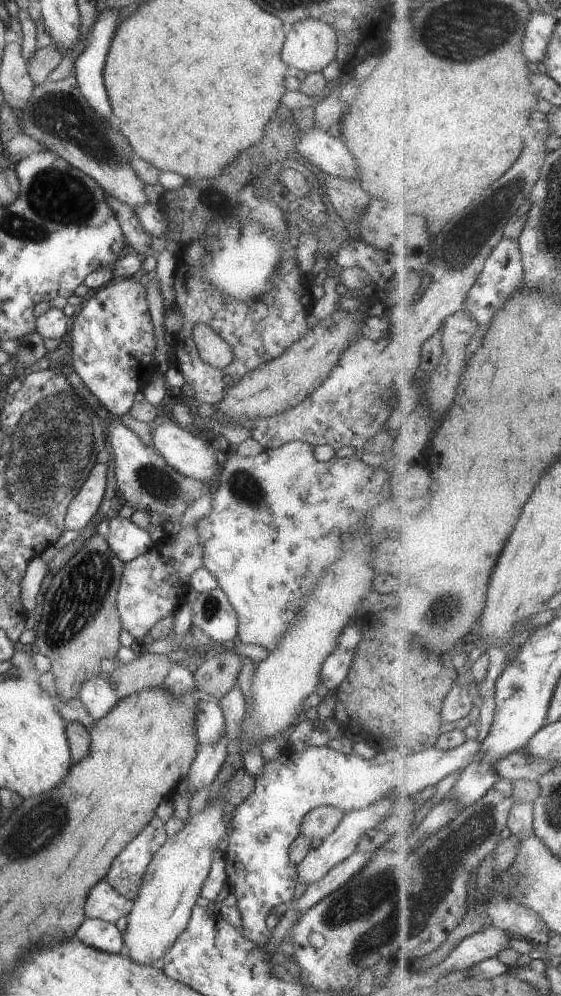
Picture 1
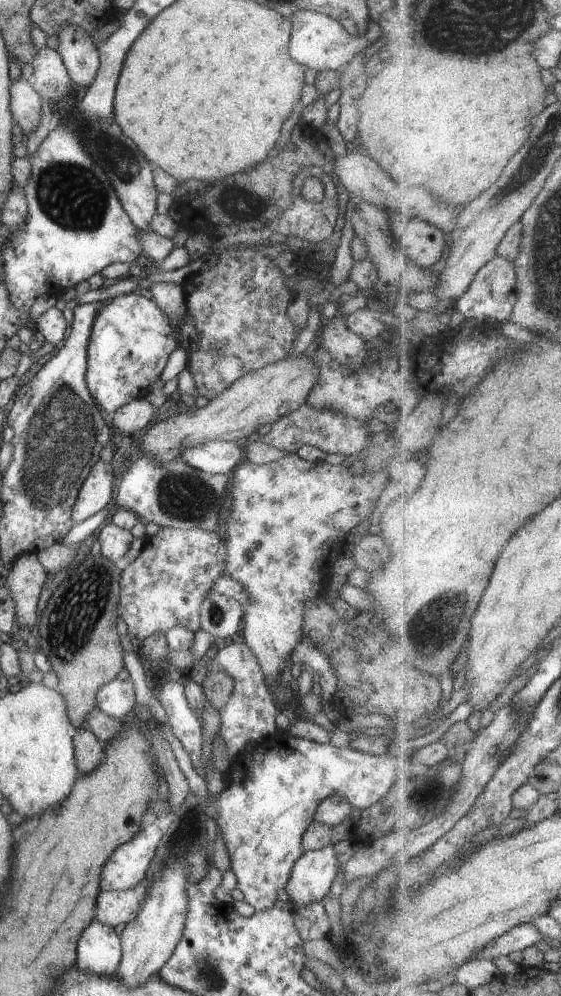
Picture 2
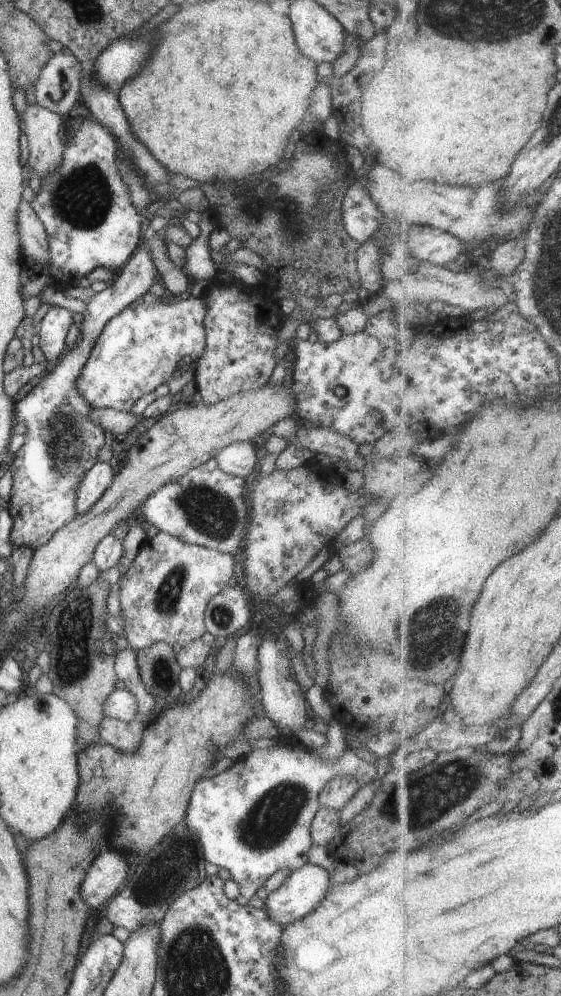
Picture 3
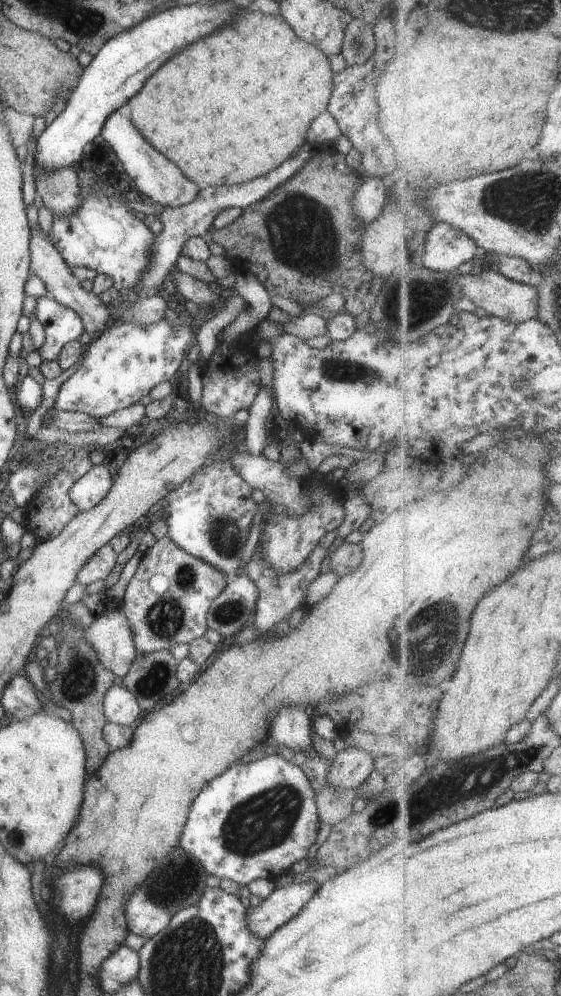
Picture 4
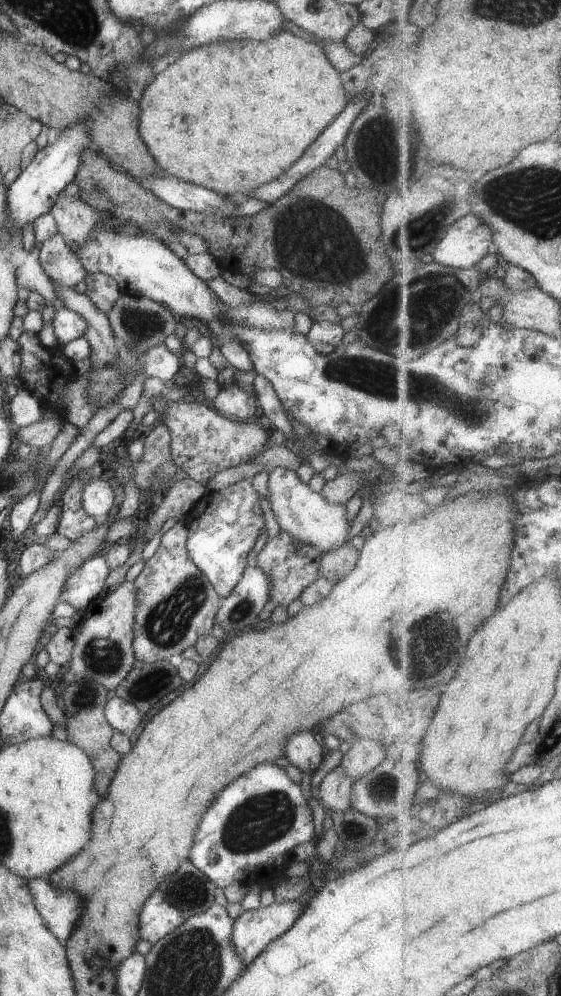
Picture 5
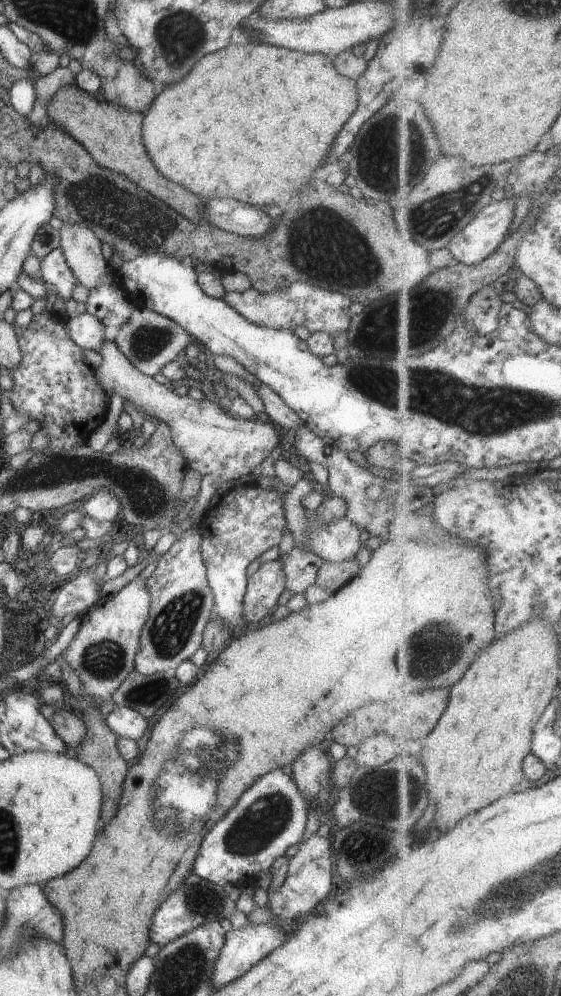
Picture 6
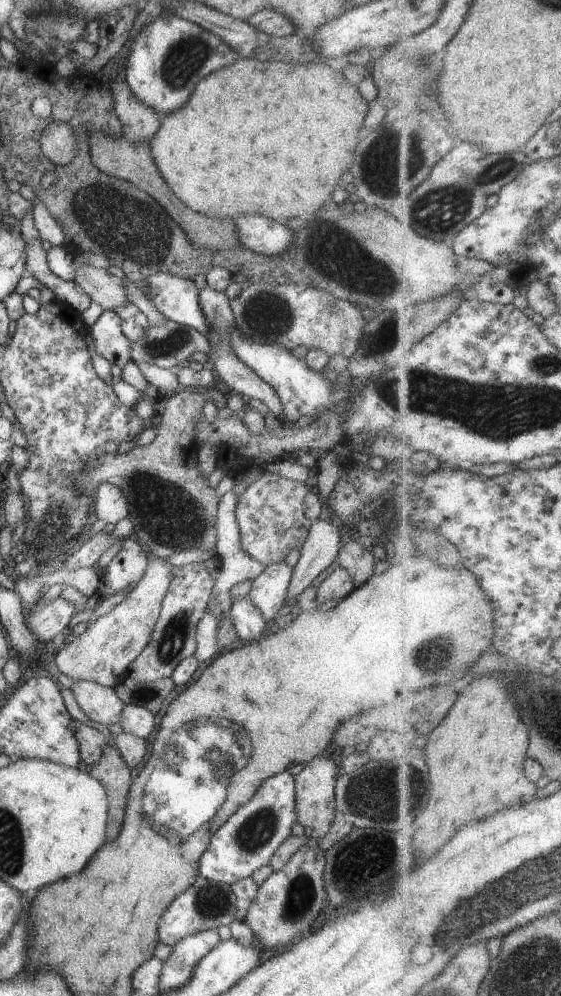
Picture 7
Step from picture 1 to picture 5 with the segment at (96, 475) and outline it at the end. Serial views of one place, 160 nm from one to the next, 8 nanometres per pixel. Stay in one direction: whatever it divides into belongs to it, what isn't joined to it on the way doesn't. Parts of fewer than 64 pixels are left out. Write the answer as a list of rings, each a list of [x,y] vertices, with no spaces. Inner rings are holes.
[[[86,478],[81,493],[81,506],[85,514],[103,520],[114,510],[112,504],[113,491],[109,483],[102,479]]]

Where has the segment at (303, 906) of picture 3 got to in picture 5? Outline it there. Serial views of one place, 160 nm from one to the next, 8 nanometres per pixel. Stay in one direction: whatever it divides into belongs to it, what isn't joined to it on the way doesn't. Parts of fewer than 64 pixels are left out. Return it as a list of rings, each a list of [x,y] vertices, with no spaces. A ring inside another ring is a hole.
[[[298,900],[277,904],[274,901],[269,906],[262,906],[255,910],[241,910],[232,924],[230,941],[235,954],[238,954],[242,963],[247,966],[273,939],[281,936],[298,917],[302,910]]]

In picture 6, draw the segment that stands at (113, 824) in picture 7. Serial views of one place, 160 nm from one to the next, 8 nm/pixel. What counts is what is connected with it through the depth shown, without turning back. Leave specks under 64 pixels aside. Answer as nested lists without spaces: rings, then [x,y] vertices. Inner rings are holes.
[[[77,699],[81,707],[82,721],[84,722],[86,731],[83,735],[81,744],[75,747],[78,760],[90,766],[99,777],[101,806],[100,820],[103,825],[106,825],[116,813],[118,800],[120,799],[121,785],[127,772],[127,763],[121,758],[116,747],[118,737],[106,725],[106,722],[101,718],[99,707],[93,707],[88,699]]]

